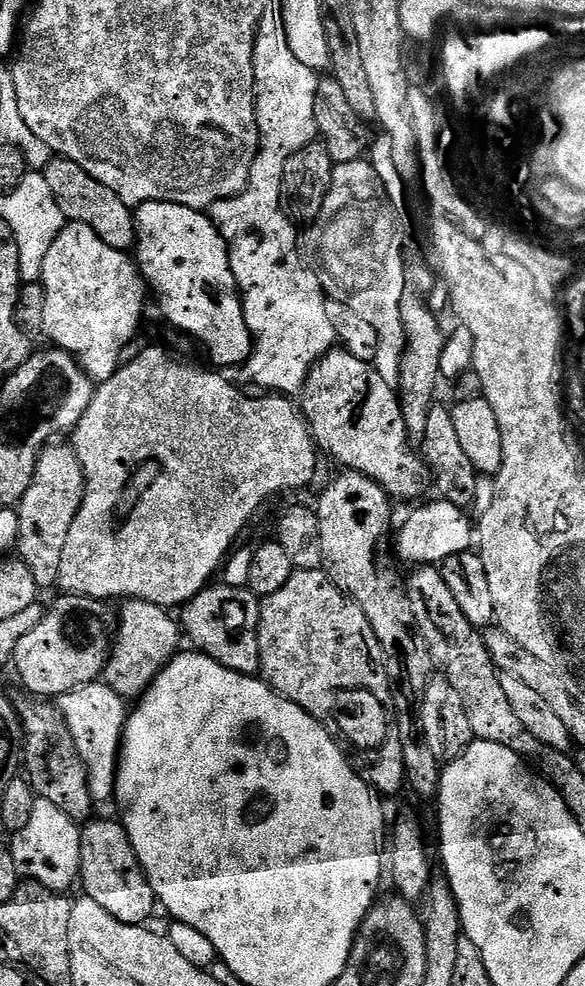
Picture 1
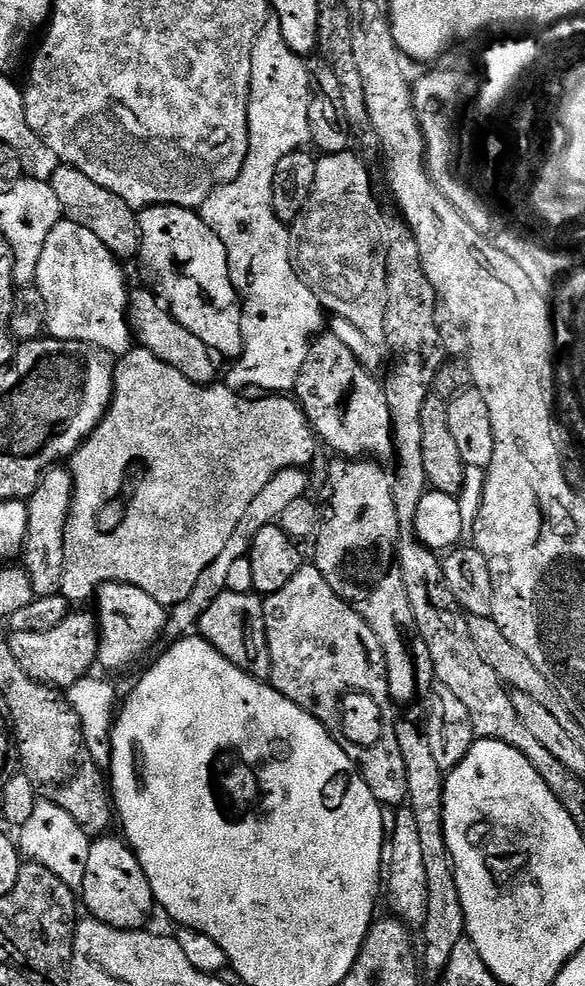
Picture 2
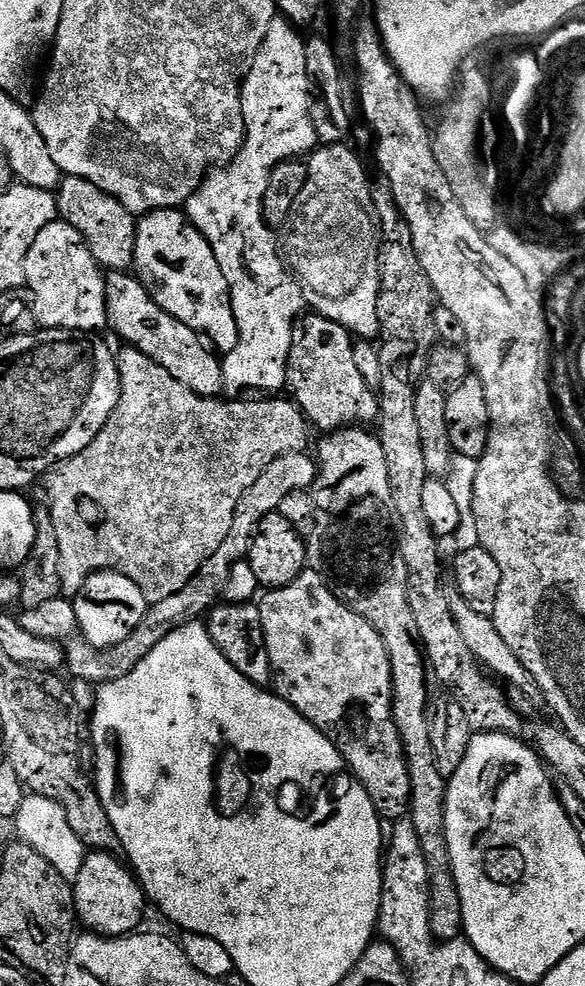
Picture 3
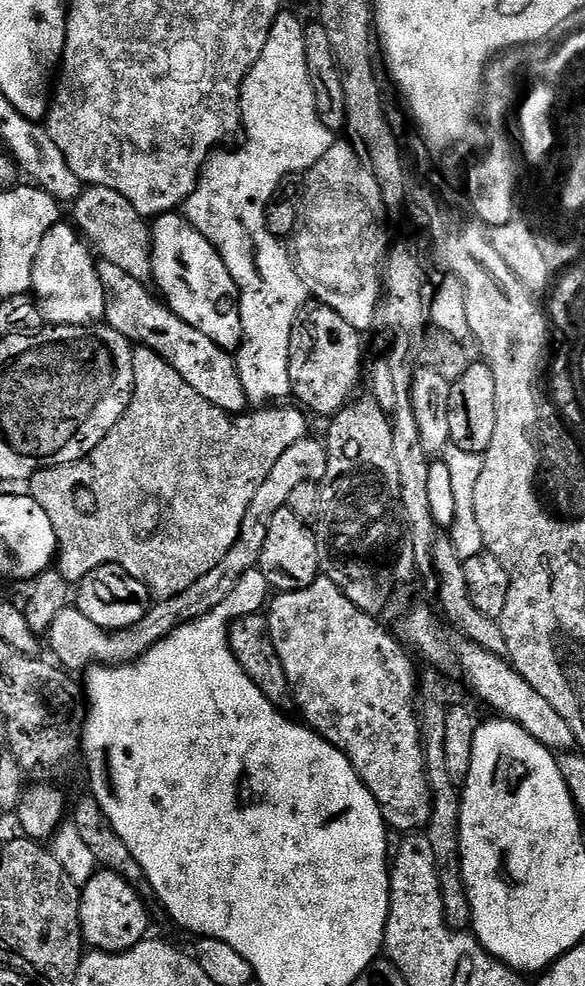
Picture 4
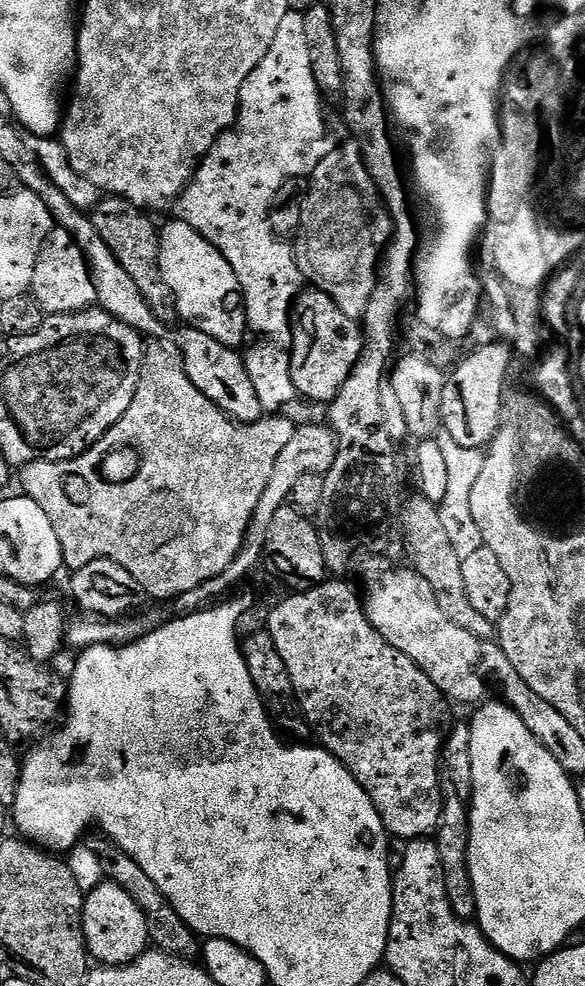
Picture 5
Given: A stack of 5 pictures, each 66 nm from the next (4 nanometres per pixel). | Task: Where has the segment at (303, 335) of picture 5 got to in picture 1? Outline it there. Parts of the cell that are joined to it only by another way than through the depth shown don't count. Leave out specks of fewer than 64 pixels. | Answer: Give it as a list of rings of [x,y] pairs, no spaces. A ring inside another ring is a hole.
[[[334,346],[312,366],[303,396],[302,415],[323,455],[333,456],[341,469],[373,480],[393,501],[421,499],[424,487],[430,484],[428,466],[414,455],[413,445],[408,445],[410,433],[402,418],[397,389],[385,382],[383,372],[354,358],[343,346]]]

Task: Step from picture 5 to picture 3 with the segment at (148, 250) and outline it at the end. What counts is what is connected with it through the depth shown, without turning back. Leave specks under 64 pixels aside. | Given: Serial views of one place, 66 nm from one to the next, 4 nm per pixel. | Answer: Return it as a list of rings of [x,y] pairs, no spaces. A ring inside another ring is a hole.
[[[64,176],[56,196],[59,215],[84,235],[88,249],[105,270],[128,270],[136,263],[137,217],[118,198],[106,194],[94,182],[77,176]]]

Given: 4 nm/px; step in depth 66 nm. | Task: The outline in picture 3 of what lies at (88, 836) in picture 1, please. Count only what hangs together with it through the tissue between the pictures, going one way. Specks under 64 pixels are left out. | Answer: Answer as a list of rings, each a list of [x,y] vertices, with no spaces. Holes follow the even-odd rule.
[[[92,852],[85,869],[75,881],[76,914],[81,925],[89,933],[98,936],[121,938],[131,936],[144,920],[144,911],[150,908],[145,885],[136,878],[131,867],[116,861],[117,857],[108,852]]]

